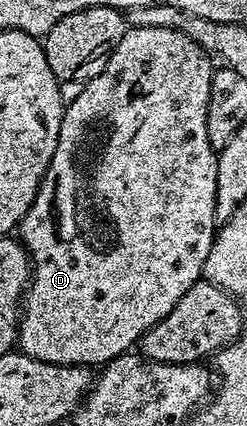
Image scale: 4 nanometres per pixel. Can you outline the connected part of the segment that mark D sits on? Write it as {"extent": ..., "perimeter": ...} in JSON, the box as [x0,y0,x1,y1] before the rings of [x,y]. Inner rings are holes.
{"extent":[17,26,218,368],"perimeter":[[[130,26],[126,34],[120,40],[120,44],[116,44],[116,48],[112,52],[112,56],[108,60],[108,64],[104,68],[104,72],[100,72],[97,76],[90,79],[81,87],[82,90],[74,99],[65,103],[62,119],[60,120],[60,136],[56,140],[56,152],[52,152],[52,160],[46,169],[46,175],[42,177],[40,188],[36,192],[36,200],[32,204],[32,208],[28,208],[28,212],[23,216],[20,223],[20,241],[26,248],[26,253],[30,256],[32,263],[32,273],[30,275],[30,285],[27,286],[25,295],[20,303],[20,321],[18,324],[18,341],[17,349],[21,353],[32,356],[41,362],[51,362],[52,364],[60,364],[61,366],[88,366],[91,368],[101,367],[103,364],[119,358],[121,354],[127,353],[131,349],[130,346],[137,343],[144,336],[144,332],[148,332],[148,328],[152,328],[152,324],[156,324],[160,320],[164,320],[164,316],[168,316],[168,312],[172,312],[172,308],[176,308],[176,304],[180,300],[180,296],[184,296],[184,292],[188,292],[188,288],[192,288],[192,284],[199,281],[203,277],[206,269],[206,261],[208,260],[208,252],[214,246],[214,235],[216,233],[216,223],[214,220],[214,209],[216,208],[216,164],[218,156],[212,148],[212,144],[208,144],[208,128],[206,127],[206,113],[208,112],[208,92],[212,84],[212,76],[215,67],[210,66],[211,55],[202,49],[200,44],[196,44],[196,40],[192,40],[192,36],[188,36],[179,30],[172,28],[136,28]]]}

